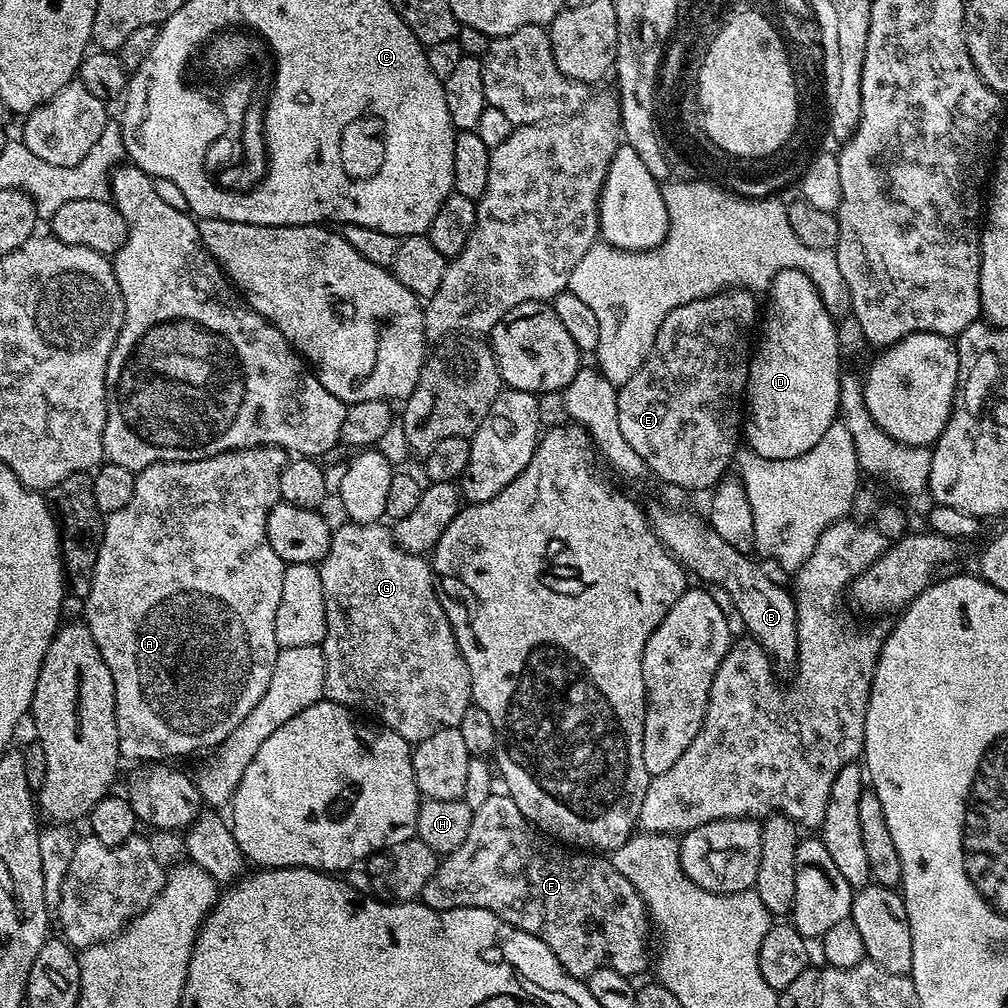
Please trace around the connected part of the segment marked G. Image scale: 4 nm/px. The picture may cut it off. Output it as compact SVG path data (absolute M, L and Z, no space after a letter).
M344 522L332 534L330 550L318 567L322 578L322 598L326 602L326 634L324 635L324 695L336 704L343 704L352 710L365 708L368 712L380 716L379 723L385 728L402 734L408 743L415 746L421 744L430 734L438 734L443 728L459 728L462 714L466 714L468 705L472 703L472 687L470 686L470 670L458 650L458 642L454 638L454 630L442 610L436 597L436 586L432 574L431 563L424 556L415 556L412 552L402 550L392 539L391 531L383 528L383 523L354 524Z

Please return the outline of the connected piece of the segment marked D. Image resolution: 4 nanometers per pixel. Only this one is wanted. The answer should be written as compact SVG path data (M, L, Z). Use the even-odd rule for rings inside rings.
M784 269L775 276L766 289L767 295L772 295L772 305L762 312L762 328L764 324L764 333L759 333L758 343L755 345L754 351L750 356L748 365L748 386L746 389L746 420L743 425L742 436L746 441L747 447L754 454L758 454L762 458L770 458L771 460L785 460L786 458L798 458L798 454L806 454L806 450L810 450L814 446L818 446L822 434L826 434L826 430L830 430L832 424L837 423L838 413L840 411L840 377L842 375L842 367L840 368L840 360L842 361L842 353L838 346L838 334L836 333L837 321L829 314L827 306L823 304L822 298L819 296L818 290L815 288L814 282L803 273L801 269Z

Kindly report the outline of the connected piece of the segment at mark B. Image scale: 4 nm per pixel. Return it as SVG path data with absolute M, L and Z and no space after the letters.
M664 502L647 505L648 524L654 534L671 552L685 573L697 576L705 585L717 584L732 599L740 620L749 637L764 647L765 653L781 669L791 669L798 654L798 622L796 621L796 602L791 591L780 588L776 580L771 580L747 552L734 550L730 542L722 542L713 528L708 527L689 510L677 510Z

